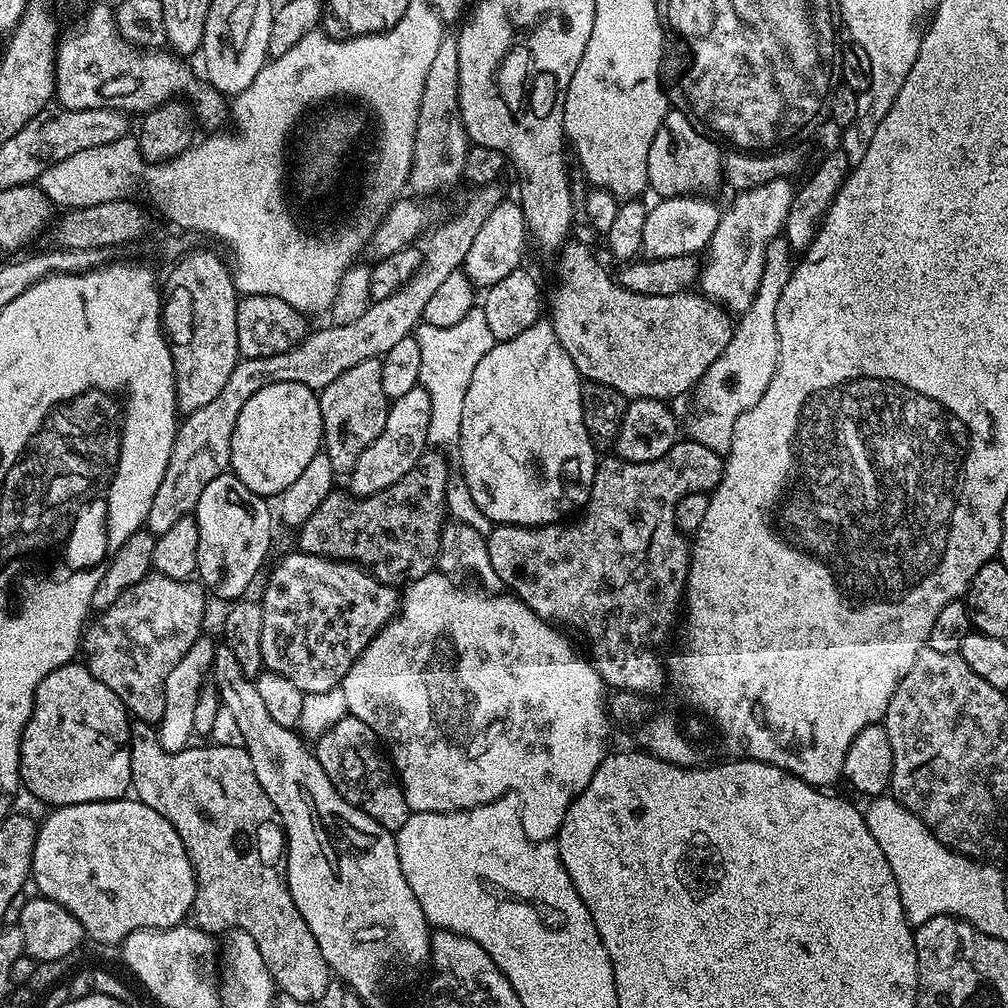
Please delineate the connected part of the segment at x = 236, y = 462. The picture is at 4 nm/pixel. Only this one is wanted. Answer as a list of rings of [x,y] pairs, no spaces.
[[[274,382],[262,386],[242,406],[230,442],[231,471],[254,494],[279,497],[306,470],[310,458],[322,450],[324,423],[320,398],[313,389],[298,382]]]

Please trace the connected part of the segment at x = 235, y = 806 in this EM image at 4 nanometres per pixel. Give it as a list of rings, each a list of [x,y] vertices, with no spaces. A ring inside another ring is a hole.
[[[136,722],[131,725],[130,743],[132,745],[130,750],[131,791],[134,793],[135,799],[141,800],[146,806],[150,806],[150,810],[158,810],[158,814],[165,816],[174,826],[174,830],[178,830],[178,834],[188,851],[192,868],[196,872],[196,897],[191,910],[191,915],[196,916],[196,920],[194,919],[195,927],[201,928],[209,934],[217,934],[216,932],[224,934],[229,930],[239,930],[250,934],[250,938],[254,938],[254,942],[258,942],[258,951],[262,953],[262,962],[266,962],[272,979],[276,982],[277,989],[281,993],[289,995],[290,998],[296,998],[298,1002],[304,1002],[309,1006],[315,1005],[315,1000],[320,1000],[327,994],[328,983],[333,983],[334,977],[328,970],[326,958],[322,958],[322,950],[318,950],[318,942],[314,942],[314,934],[310,934],[310,926],[306,926],[306,918],[302,918],[302,914],[298,914],[298,906],[294,906],[294,898],[288,889],[284,826],[280,823],[280,815],[276,812],[274,802],[270,802],[270,798],[266,798],[266,790],[262,790],[262,786],[258,782],[258,774],[254,774],[254,762],[250,762],[248,749],[208,742],[205,748],[189,746],[181,752],[170,753],[161,746],[157,729],[153,725],[143,722]]]

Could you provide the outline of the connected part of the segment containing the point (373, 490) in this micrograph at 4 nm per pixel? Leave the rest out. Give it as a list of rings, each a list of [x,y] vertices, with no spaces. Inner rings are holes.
[[[417,386],[402,398],[391,401],[388,405],[386,426],[382,426],[382,434],[358,454],[358,462],[354,462],[354,470],[347,477],[347,487],[353,496],[369,496],[386,490],[392,484],[398,483],[410,470],[421,463],[424,448],[429,447],[428,431],[430,430],[430,394]]]

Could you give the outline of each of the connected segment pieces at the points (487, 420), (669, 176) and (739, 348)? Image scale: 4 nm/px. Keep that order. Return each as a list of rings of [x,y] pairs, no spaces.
[[[548,318],[536,320],[534,326],[530,326],[530,330],[522,330],[518,338],[499,341],[492,347],[490,354],[486,354],[486,358],[482,358],[478,366],[474,366],[474,378],[470,382],[470,390],[466,390],[466,406],[462,406],[458,468],[464,473],[464,481],[466,486],[470,486],[470,494],[474,494],[474,502],[477,503],[478,510],[482,510],[482,514],[486,514],[486,518],[490,518],[493,525],[517,524],[523,528],[540,528],[544,524],[554,524],[579,513],[587,504],[588,490],[594,482],[598,463],[598,455],[596,456],[598,448],[592,443],[590,434],[586,430],[586,422],[582,422],[581,387],[580,371],[576,369],[574,362],[570,362],[570,354],[562,350],[562,342],[558,342],[558,334],[554,334],[554,326]]]
[[[669,110],[664,116],[662,126],[658,126],[658,134],[654,134],[654,142],[650,146],[647,187],[660,198],[670,196],[691,196],[693,194],[708,194],[712,187],[722,180],[722,152],[716,149],[716,140],[707,140],[686,122],[683,111]]]
[[[777,238],[766,250],[766,262],[760,283],[760,295],[750,310],[739,317],[726,350],[710,365],[699,382],[700,409],[686,424],[686,432],[693,440],[708,448],[709,453],[727,454],[734,436],[734,422],[748,410],[770,386],[774,370],[778,366],[780,335],[776,329],[778,298],[786,286],[794,267],[794,253],[787,240]]]

